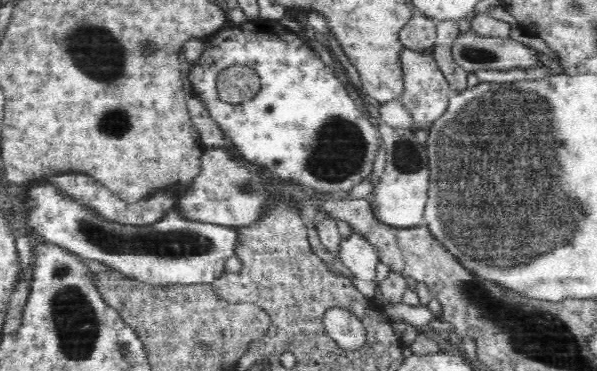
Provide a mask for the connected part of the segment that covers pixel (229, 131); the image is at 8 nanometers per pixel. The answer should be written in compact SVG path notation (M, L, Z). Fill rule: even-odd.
M258 17L238 25L229 23L226 29L220 29L216 35L204 40L205 50L190 69L190 87L215 126L225 137L230 137L229 143L234 145L239 158L258 165L260 171L273 180L292 179L298 186L304 185L304 189L316 189L316 193L345 194L372 174L379 149L374 119L350 97L333 69L326 66L300 36L280 25L278 20ZM233 65L251 67L261 79L260 91L242 104L226 103L218 97L218 74Z

